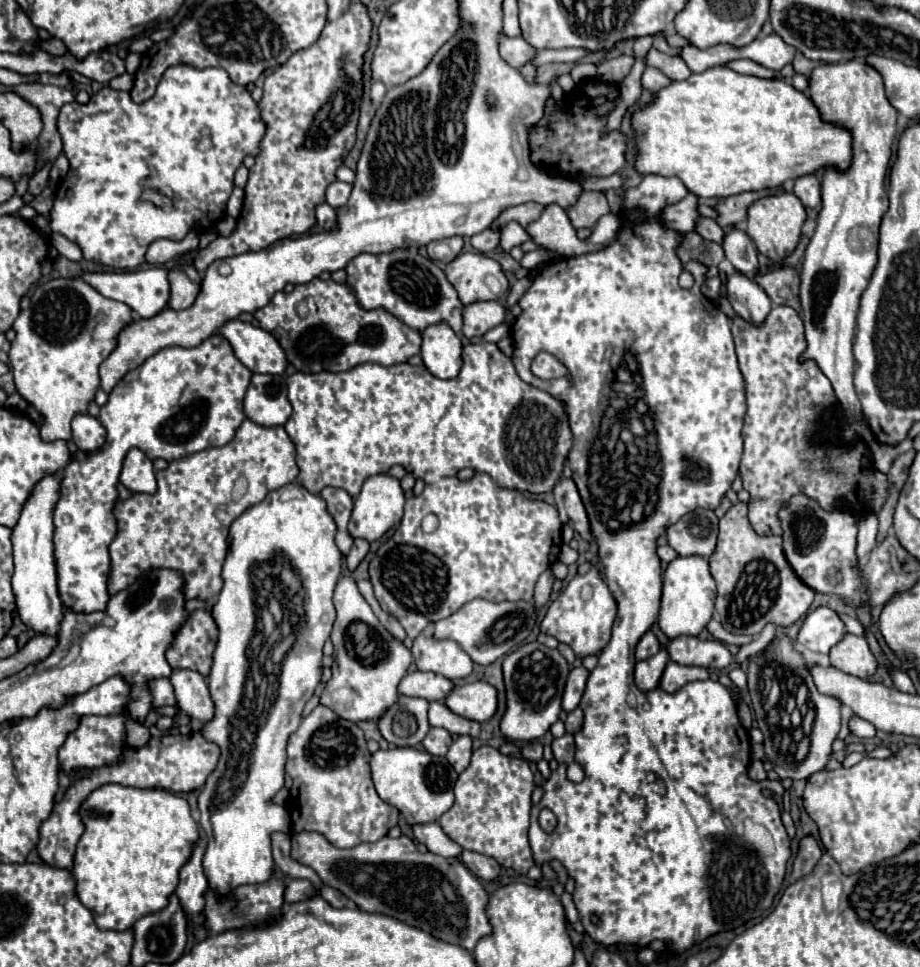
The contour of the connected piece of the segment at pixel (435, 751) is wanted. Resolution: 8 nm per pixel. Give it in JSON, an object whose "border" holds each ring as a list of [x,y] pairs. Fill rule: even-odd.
{"border":[[[430,728],[430,732],[422,742],[424,750],[432,756],[446,756],[450,744],[452,744],[452,736],[444,728]]]}

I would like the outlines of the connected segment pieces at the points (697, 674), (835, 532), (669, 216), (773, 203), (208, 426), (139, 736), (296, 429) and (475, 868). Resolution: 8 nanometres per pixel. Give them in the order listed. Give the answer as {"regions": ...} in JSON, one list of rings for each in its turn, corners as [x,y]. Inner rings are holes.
{"regions":[[[[668,662],[662,678],[660,678],[660,688],[664,692],[676,692],[682,686],[686,686],[688,682],[694,680],[706,680],[708,678],[708,670],[700,668],[700,666],[680,666],[676,662]]],[[[798,494],[778,512],[778,518],[784,530],[784,554],[796,576],[816,592],[836,594],[850,606],[858,606],[862,586],[860,572],[854,568],[858,516],[848,510],[834,510],[828,514],[814,500]]],[[[688,194],[678,204],[664,206],[662,216],[660,216],[662,226],[676,230],[676,232],[692,232],[696,226],[696,220],[698,220],[696,206],[698,206],[698,200],[694,194]]],[[[792,192],[772,194],[768,198],[756,200],[748,208],[748,218],[746,218],[748,226],[746,226],[746,232],[754,240],[758,252],[762,252],[764,256],[768,256],[772,262],[778,262],[778,260],[790,256],[794,252],[794,248],[798,246],[804,220],[806,220],[804,206],[802,206],[802,202]]],[[[212,334],[200,346],[180,348],[170,346],[154,356],[150,356],[140,368],[128,372],[116,388],[110,392],[108,402],[100,408],[100,422],[106,428],[106,444],[94,454],[82,454],[78,450],[76,460],[64,468],[62,494],[54,510],[54,552],[58,564],[58,592],[66,606],[74,612],[104,612],[110,600],[106,590],[106,580],[110,572],[108,544],[116,536],[116,518],[112,508],[118,500],[116,484],[122,470],[122,460],[130,448],[140,448],[150,460],[164,458],[166,462],[174,458],[184,458],[188,454],[224,446],[234,438],[238,426],[246,420],[242,410],[244,394],[250,386],[252,372],[234,356],[230,342],[222,334]]],[[[126,720],[126,732],[128,732],[128,738],[126,738],[126,744],[132,746],[132,748],[140,748],[140,746],[146,746],[150,742],[150,730],[134,720]]],[[[492,342],[464,346],[462,358],[464,366],[452,380],[440,380],[432,376],[426,366],[410,364],[364,364],[338,374],[326,370],[318,374],[290,374],[286,382],[292,416],[284,424],[284,430],[296,446],[296,464],[300,468],[298,484],[312,494],[318,494],[324,486],[344,488],[356,498],[366,478],[384,474],[390,466],[400,464],[426,484],[444,476],[456,476],[462,468],[472,468],[488,474],[500,488],[530,494],[552,492],[562,478],[564,462],[572,448],[572,430],[564,402],[526,384],[516,374],[512,360]]],[[[464,850],[460,854],[460,860],[472,870],[472,874],[476,874],[478,878],[486,880],[486,882],[496,882],[500,878],[500,864],[494,858],[488,858],[484,854],[476,854],[470,850]]]]}

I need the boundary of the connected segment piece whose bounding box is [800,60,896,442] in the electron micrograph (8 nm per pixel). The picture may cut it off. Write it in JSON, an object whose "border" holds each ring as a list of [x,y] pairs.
{"border":[[[858,60],[818,64],[810,76],[810,98],[826,122],[834,122],[852,132],[854,158],[846,172],[826,170],[822,180],[822,210],[800,268],[800,302],[808,342],[802,360],[816,360],[834,386],[844,418],[832,424],[830,434],[840,436],[842,442],[852,442],[858,436],[870,442],[872,434],[864,424],[860,402],[852,384],[852,340],[860,296],[878,262],[876,250],[880,220],[888,210],[884,180],[892,156],[892,142],[896,138],[896,108],[884,94],[884,80],[880,78],[880,72]]]}

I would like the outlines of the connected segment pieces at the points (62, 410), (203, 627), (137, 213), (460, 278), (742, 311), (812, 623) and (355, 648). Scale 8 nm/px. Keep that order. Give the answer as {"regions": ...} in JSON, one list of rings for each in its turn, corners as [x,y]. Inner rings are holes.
{"regions":[[[[54,278],[42,288],[40,284],[34,288],[30,308],[22,310],[14,322],[16,338],[10,346],[10,362],[14,370],[16,392],[42,416],[40,436],[44,442],[68,442],[72,438],[72,418],[76,414],[88,414],[88,404],[94,400],[94,394],[100,388],[98,366],[114,350],[118,332],[132,320],[134,316],[128,304],[104,298],[82,278]]],[[[208,606],[194,610],[186,622],[180,626],[180,630],[174,634],[172,644],[166,650],[166,660],[172,666],[172,670],[178,668],[190,668],[200,672],[204,678],[208,678],[208,670],[212,668],[212,654],[216,650],[216,638],[218,638],[218,630],[216,630],[216,622],[212,618],[212,612]]],[[[172,66],[164,72],[156,94],[146,100],[144,104],[136,104],[132,102],[128,92],[116,92],[110,90],[108,86],[104,86],[100,92],[96,92],[94,96],[90,96],[88,104],[80,104],[80,102],[70,102],[64,104],[58,116],[58,130],[62,134],[62,142],[64,142],[64,154],[70,162],[70,170],[66,174],[66,178],[60,182],[56,198],[54,198],[54,208],[52,208],[52,220],[50,220],[50,228],[52,232],[58,232],[62,236],[66,236],[68,240],[76,242],[82,248],[84,258],[112,266],[112,268],[120,268],[120,270],[134,270],[136,266],[140,266],[144,262],[144,254],[148,250],[148,246],[154,240],[160,238],[170,238],[170,240],[182,240],[190,230],[208,230],[212,226],[216,226],[220,222],[220,218],[226,214],[226,204],[228,198],[234,190],[234,172],[238,170],[238,166],[242,164],[242,160],[246,156],[254,156],[260,154],[260,142],[266,134],[266,126],[264,120],[260,118],[260,108],[258,104],[252,100],[250,92],[246,90],[246,86],[234,84],[228,76],[228,72],[224,68],[204,68],[204,70],[196,70],[192,66]],[[144,188],[158,188],[162,194],[166,194],[168,198],[172,198],[174,208],[172,214],[164,214],[164,208],[154,208],[150,202],[142,202],[142,190]]],[[[460,254],[444,270],[448,282],[456,288],[462,304],[476,300],[498,300],[508,290],[508,280],[500,264],[484,254]]],[[[740,272],[728,276],[726,290],[728,290],[728,302],[732,304],[734,312],[752,324],[762,324],[768,312],[772,310],[768,294],[764,294],[764,290],[760,290],[760,286],[756,286],[752,278]]],[[[820,606],[806,616],[798,632],[798,642],[812,652],[828,654],[830,648],[836,646],[840,638],[844,638],[844,634],[846,634],[846,628],[838,612],[834,612],[828,606]]],[[[348,576],[338,580],[334,590],[334,606],[338,616],[330,636],[334,644],[332,678],[320,696],[320,704],[350,722],[376,720],[398,700],[396,688],[412,664],[412,654],[400,640],[392,638],[392,634],[380,626],[372,608],[358,592],[354,578]]]]}

